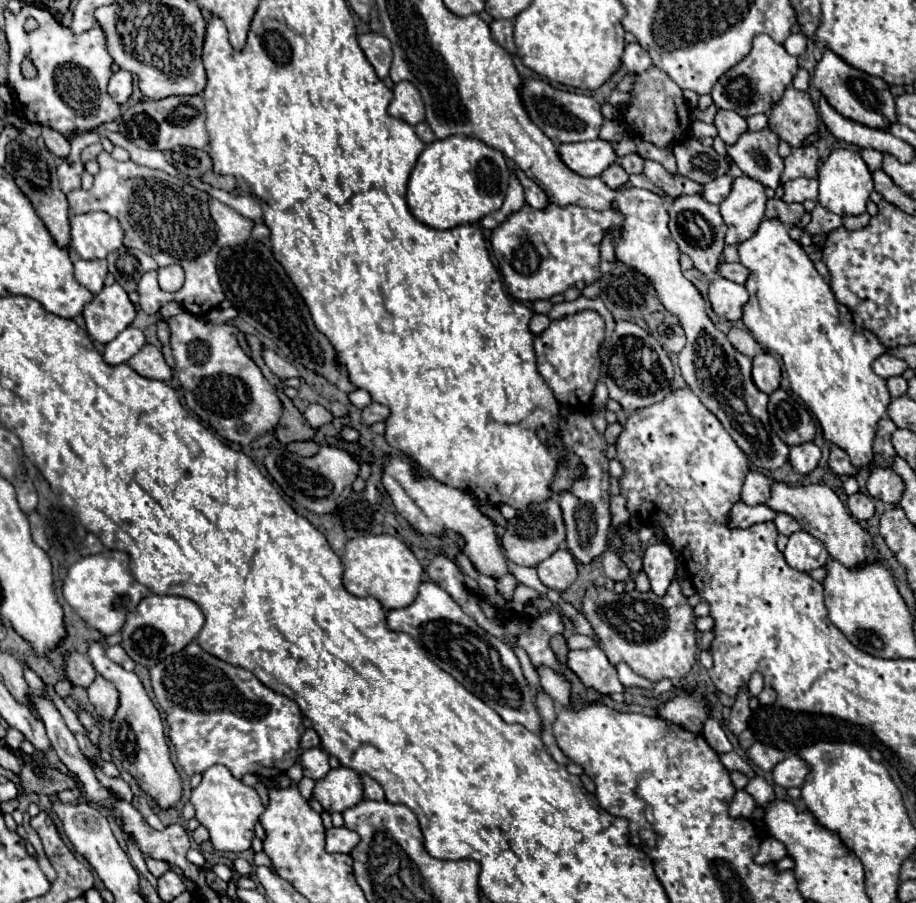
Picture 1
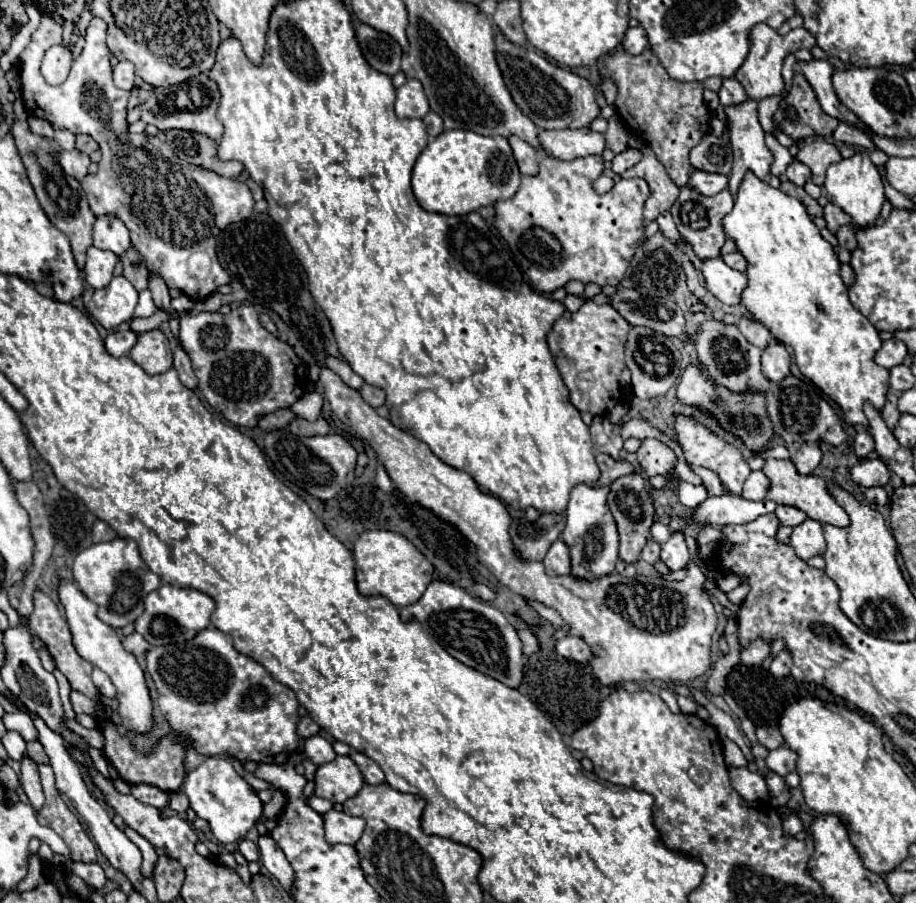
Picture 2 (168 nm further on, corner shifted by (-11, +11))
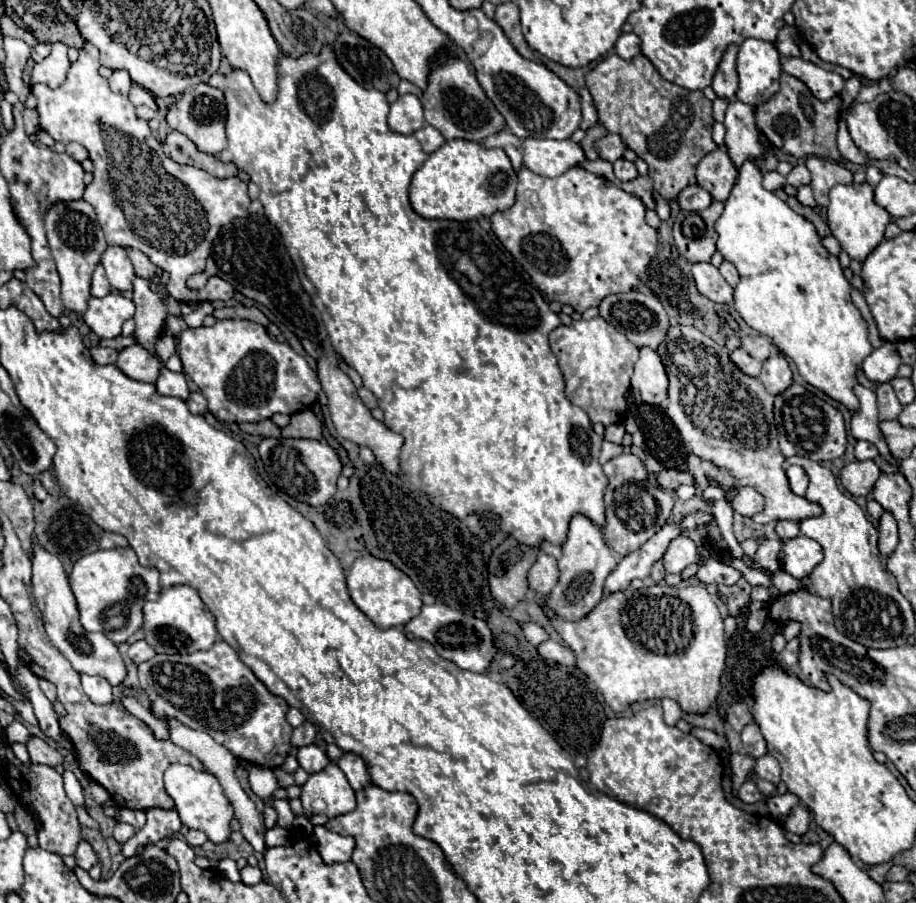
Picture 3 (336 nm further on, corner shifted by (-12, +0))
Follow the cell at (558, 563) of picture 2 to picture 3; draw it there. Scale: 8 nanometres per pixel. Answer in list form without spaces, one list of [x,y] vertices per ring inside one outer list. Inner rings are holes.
[[[538,552],[536,562],[532,564],[532,568],[528,570],[528,586],[532,592],[546,596],[554,584],[558,580],[558,566],[556,566],[556,558]]]

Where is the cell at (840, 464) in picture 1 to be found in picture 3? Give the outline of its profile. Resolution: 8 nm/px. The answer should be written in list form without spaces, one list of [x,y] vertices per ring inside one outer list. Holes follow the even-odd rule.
[[[860,440],[858,444],[856,444],[856,458],[858,460],[872,460],[872,458],[876,458],[878,456],[878,448],[874,446],[874,444],[870,444],[870,442],[866,442],[866,440]]]

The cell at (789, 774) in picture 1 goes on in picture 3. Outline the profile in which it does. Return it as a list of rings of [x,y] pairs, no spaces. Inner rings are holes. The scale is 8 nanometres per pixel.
[[[764,754],[760,758],[756,758],[756,764],[752,768],[752,772],[762,778],[762,780],[768,780],[772,784],[778,784],[780,782],[780,766],[778,762],[770,756],[770,754]]]

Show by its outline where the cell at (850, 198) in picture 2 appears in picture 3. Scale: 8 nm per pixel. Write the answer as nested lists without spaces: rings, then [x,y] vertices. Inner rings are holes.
[[[838,184],[830,190],[828,204],[828,226],[832,236],[840,242],[842,250],[858,262],[864,262],[866,256],[884,240],[884,228],[890,224],[892,216],[874,202],[874,190],[870,184]]]

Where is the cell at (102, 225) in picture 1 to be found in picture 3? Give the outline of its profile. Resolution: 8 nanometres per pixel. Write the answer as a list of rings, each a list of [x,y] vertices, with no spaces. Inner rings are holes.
[[[108,246],[108,250],[102,256],[102,266],[106,268],[106,276],[114,290],[118,292],[130,292],[132,280],[136,278],[134,266],[130,258],[126,256],[124,248],[120,246]]]

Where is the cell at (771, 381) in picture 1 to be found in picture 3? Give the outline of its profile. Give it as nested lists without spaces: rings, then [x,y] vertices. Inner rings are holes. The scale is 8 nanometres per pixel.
[[[772,354],[764,362],[762,372],[758,374],[758,380],[766,386],[766,390],[772,396],[784,392],[792,384],[792,370],[790,370],[788,360],[782,354]]]

